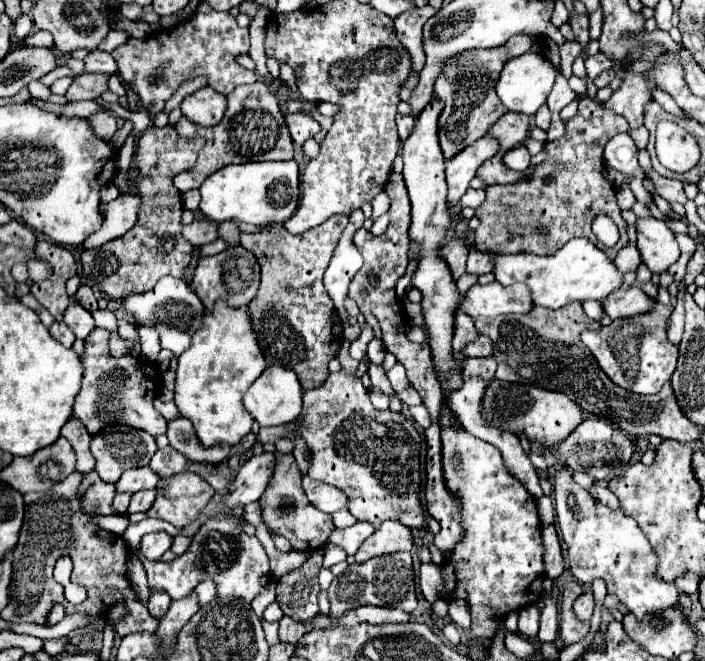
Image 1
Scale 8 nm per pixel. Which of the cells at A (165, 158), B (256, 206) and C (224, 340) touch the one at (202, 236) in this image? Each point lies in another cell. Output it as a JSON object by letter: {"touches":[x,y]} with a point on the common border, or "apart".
{"A":{"touches":[185,238]},"B":{"touches":[212,221]},"C":"apart"}

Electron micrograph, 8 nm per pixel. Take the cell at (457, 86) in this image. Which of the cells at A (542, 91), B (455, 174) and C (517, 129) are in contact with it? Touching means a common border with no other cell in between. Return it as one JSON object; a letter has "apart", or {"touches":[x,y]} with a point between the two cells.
{"A":{"touches":[499,78]},"B":{"touches":[467,146]},"C":{"touches":[497,120]}}

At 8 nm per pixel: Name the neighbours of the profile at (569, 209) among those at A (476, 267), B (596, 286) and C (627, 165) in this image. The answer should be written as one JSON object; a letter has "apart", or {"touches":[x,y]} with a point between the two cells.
{"A":{"touches":[484,250]},"B":{"touches":[547,255]},"C":{"touches":[607,142]}}

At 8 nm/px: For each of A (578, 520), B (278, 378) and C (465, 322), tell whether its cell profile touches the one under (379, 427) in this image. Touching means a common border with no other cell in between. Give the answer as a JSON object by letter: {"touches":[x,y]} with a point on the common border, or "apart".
{"A":"apart","B":{"touches":[302,407]},"C":"apart"}

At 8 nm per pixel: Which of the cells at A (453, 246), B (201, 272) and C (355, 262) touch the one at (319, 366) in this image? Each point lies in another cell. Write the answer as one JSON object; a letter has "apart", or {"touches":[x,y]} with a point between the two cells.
{"A":"apart","B":{"touches":[259,267]},"C":{"touches":[325,272]}}

